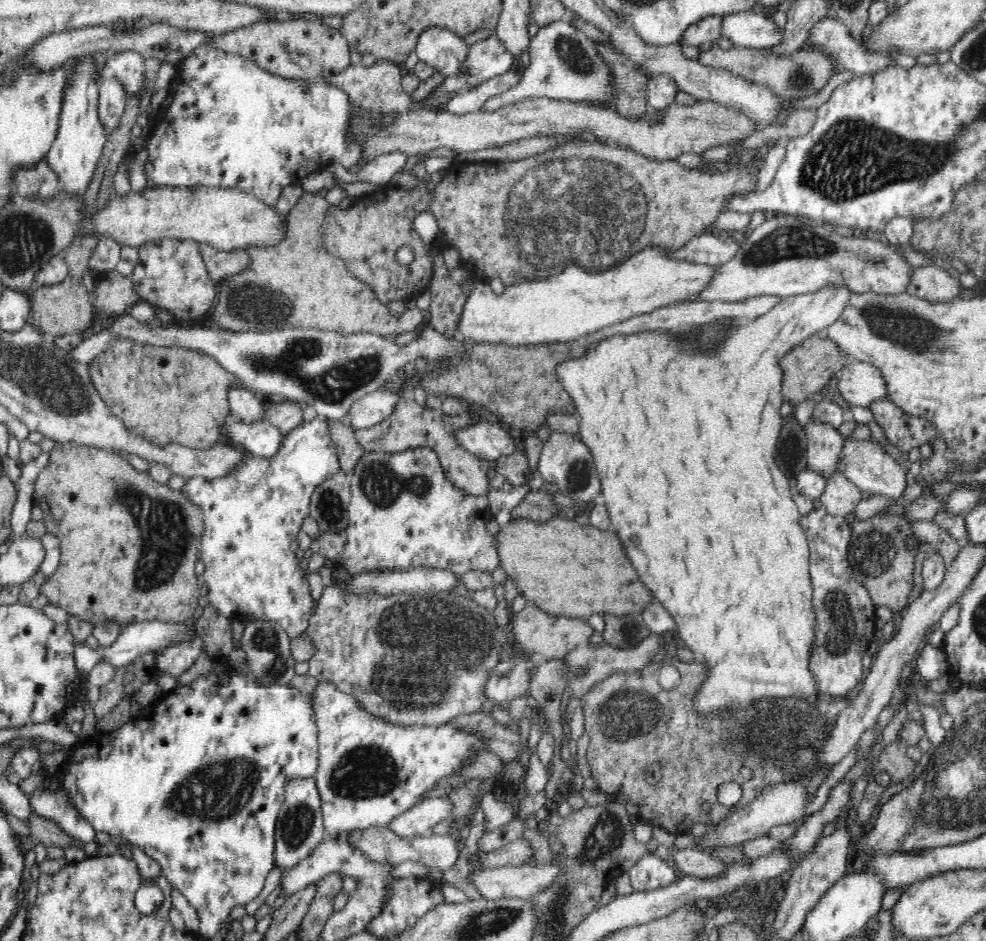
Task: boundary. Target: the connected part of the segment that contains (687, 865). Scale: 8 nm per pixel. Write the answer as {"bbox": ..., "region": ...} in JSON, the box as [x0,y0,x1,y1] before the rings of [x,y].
{"bbox":[669,845,727,879],"region":[[[670,845],[669,850],[678,866],[678,872],[682,872],[684,876],[707,879],[721,875],[727,867],[726,862],[698,849],[677,848],[676,845]]]}

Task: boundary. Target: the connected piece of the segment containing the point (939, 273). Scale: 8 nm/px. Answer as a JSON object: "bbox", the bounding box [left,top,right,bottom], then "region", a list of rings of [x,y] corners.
{"bbox":[908,266,960,302],"region":[[[918,266],[915,280],[908,286],[910,295],[916,295],[930,302],[946,302],[959,298],[960,280],[952,278],[947,269],[930,266]]]}

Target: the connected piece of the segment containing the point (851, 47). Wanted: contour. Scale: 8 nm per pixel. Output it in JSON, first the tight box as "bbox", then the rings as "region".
{"bbox":[807,16,894,75],"region":[[[826,16],[815,22],[809,30],[807,42],[817,46],[818,50],[828,54],[838,68],[846,70],[856,70],[856,75],[874,75],[886,70],[888,66],[894,63],[888,58],[883,57],[880,52],[869,52],[862,49],[861,43],[857,41],[857,37],[852,37],[850,29],[837,19],[836,17]]]}

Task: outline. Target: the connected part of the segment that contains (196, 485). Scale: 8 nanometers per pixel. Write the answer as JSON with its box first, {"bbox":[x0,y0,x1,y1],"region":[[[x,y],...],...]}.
{"bbox":[183,416,340,639],"region":[[[320,416],[315,417],[311,421],[302,421],[296,428],[285,434],[284,444],[282,444],[278,454],[274,457],[258,457],[252,453],[248,454],[246,462],[242,466],[238,466],[236,471],[230,474],[229,477],[207,479],[206,477],[195,477],[187,479],[183,489],[188,491],[188,497],[194,503],[198,503],[201,509],[201,514],[204,514],[204,537],[201,538],[201,548],[198,549],[197,558],[202,560],[205,566],[203,572],[203,583],[206,586],[206,597],[209,604],[217,608],[219,614],[229,618],[236,616],[244,616],[253,614],[256,620],[274,621],[277,622],[286,632],[290,639],[300,636],[308,628],[309,618],[313,614],[312,596],[308,590],[308,582],[304,580],[304,572],[298,565],[300,561],[296,557],[298,550],[298,532],[302,528],[302,522],[306,516],[309,516],[311,496],[324,481],[329,480],[333,475],[336,475],[340,470],[340,460],[337,456],[335,447],[330,438],[330,433],[327,428],[327,419]]]}

